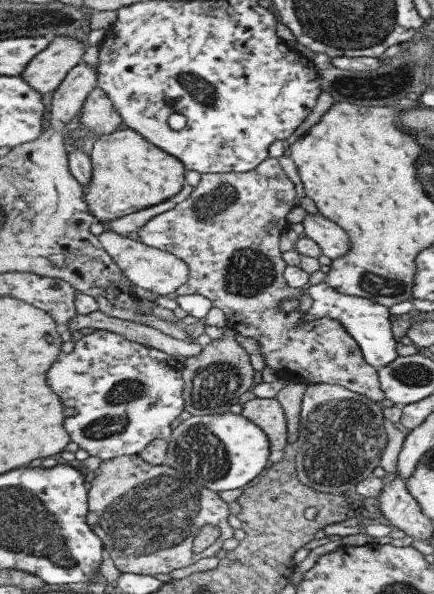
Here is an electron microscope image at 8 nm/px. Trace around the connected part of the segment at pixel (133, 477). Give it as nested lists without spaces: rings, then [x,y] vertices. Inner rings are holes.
[[[140,455],[115,457],[102,461],[96,469],[96,476],[89,485],[90,514],[89,523],[94,527],[95,534],[101,537],[106,548],[106,554],[114,559],[117,567],[125,573],[138,575],[157,575],[157,573],[171,573],[181,567],[195,565],[199,559],[215,557],[223,550],[225,541],[235,537],[235,529],[229,525],[229,503],[221,499],[221,495],[201,483],[191,479],[187,474],[174,467],[153,465]],[[203,525],[215,525],[223,529],[221,543],[215,547],[208,547],[201,553],[193,553],[193,541],[199,535]]]

